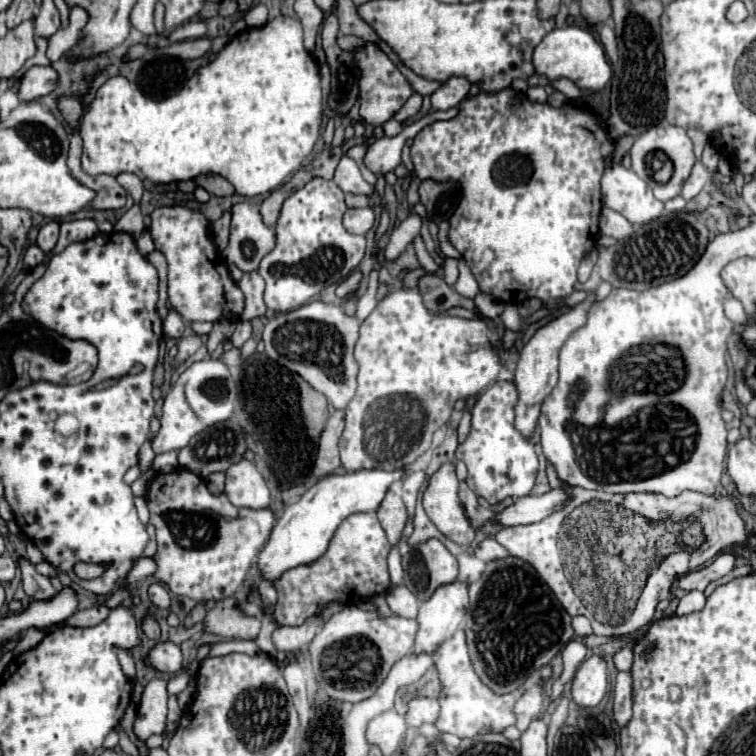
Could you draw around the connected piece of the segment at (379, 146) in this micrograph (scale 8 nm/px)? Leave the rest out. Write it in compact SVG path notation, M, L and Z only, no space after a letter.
M406 128L402 130L398 136L394 138L378 138L366 152L364 156L364 164L368 170L372 170L374 174L386 174L390 170L394 170L400 164L400 154L404 148L404 142L408 138L412 138L416 132L414 128Z

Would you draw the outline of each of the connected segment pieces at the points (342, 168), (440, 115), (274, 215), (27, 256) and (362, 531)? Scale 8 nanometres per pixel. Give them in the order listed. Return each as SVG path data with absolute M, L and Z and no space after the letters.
M342 156L338 168L336 168L336 174L334 174L334 182L338 184L338 188L342 192L352 192L352 194L364 194L364 196L370 196L374 192L374 186L368 184L362 174L360 174L360 168L358 164L348 158L348 156Z
M450 108L450 110L446 110L446 112L430 112L430 114L424 116L418 124L420 124L420 128L424 128L424 126L428 126L428 124L432 124L432 122L438 122L438 120L450 120L450 118L454 118L458 112L460 112L460 108Z
M284 184L282 188L278 188L278 190L274 190L262 204L260 204L260 214L262 214L262 218L264 218L264 222L266 222L266 226L274 226L276 224L276 220L278 220L278 216L280 216L280 208L282 208L282 202L294 192L298 188L298 184Z
M32 244L32 246L26 248L26 252L24 252L24 264L26 264L28 268L34 268L34 266L40 264L42 260L44 260L44 252L42 252L36 244Z
M358 512L358 514L350 514L336 530L328 552L318 558L314 564L310 566L298 566L288 570L286 574L282 574L282 578L278 582L274 582L274 588L278 592L278 602L274 608L274 620L280 626L298 626L302 624L306 618L318 614L326 604L330 602L342 602L342 604L354 604L354 600L358 600L358 596L354 594L356 588L362 588L362 600L374 600L376 596L384 594L390 588L390 574L388 574L388 552L390 552L390 542L376 518L374 512Z

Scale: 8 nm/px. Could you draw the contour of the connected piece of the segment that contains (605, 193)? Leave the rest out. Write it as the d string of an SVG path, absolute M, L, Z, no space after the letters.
M610 164L600 184L604 206L620 212L632 224L646 224L662 214L664 204L654 198L642 178L622 164Z

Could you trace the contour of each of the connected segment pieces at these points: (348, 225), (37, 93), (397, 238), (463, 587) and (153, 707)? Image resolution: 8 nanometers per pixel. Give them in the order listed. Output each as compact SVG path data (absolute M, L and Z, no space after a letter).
M350 208L346 210L342 224L350 234L366 234L374 226L374 212L372 208Z
M32 66L20 80L18 88L20 102L30 102L50 94L56 88L56 78L58 74L52 66Z
M410 214L404 222L400 222L396 228L394 228L394 232L392 232L392 236L390 236L390 242L388 242L388 246L386 246L386 258L388 260L394 260L394 258L398 258L400 256L400 252L420 234L420 226L422 226L422 216L418 216L418 214Z
M450 582L440 586L432 598L420 604L418 612L418 638L414 652L428 652L432 654L438 648L438 642L444 642L454 634L464 616L466 616L466 604L468 604L468 584L466 582Z
M160 678L150 680L142 692L142 702L134 720L133 731L139 739L146 741L151 735L162 733L166 726L166 702L166 682Z

